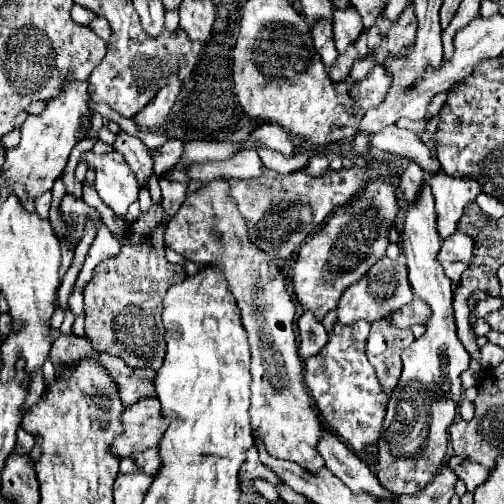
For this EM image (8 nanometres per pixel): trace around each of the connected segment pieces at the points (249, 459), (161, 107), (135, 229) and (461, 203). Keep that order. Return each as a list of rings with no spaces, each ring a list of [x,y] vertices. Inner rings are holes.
[[[250,447],[250,449],[246,451],[246,461],[244,461],[242,469],[240,469],[240,477],[242,477],[242,479],[262,477],[262,479],[266,479],[268,483],[274,483],[274,485],[280,483],[280,479],[278,479],[270,469],[266,469],[266,467],[260,463],[256,447]]]
[[[170,75],[166,87],[162,87],[156,93],[156,97],[148,103],[148,107],[144,107],[142,111],[138,111],[132,117],[134,123],[138,123],[138,127],[144,129],[144,131],[160,127],[166,121],[166,117],[168,117],[174,101],[178,97],[178,93],[180,93],[180,81],[178,81],[176,75]]]
[[[152,203],[148,211],[140,211],[134,223],[128,223],[128,233],[116,237],[120,241],[120,253],[116,257],[104,259],[92,273],[92,279],[84,287],[84,311],[86,311],[86,337],[90,339],[92,347],[98,353],[110,353],[122,357],[132,367],[152,367],[154,371],[160,369],[166,339],[164,339],[164,323],[160,321],[162,315],[162,299],[170,285],[182,283],[188,275],[182,265],[174,265],[166,261],[166,247],[164,247],[164,227],[168,225],[170,217],[164,211],[162,203]]]
[[[438,173],[428,179],[432,185],[432,195],[436,201],[436,229],[440,239],[448,239],[456,233],[456,225],[462,217],[462,211],[468,203],[472,203],[482,187],[474,179],[454,179],[446,173]]]

